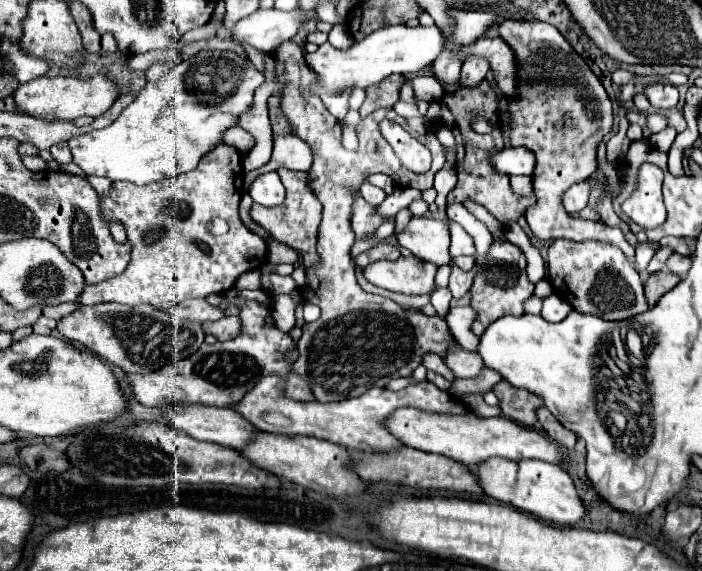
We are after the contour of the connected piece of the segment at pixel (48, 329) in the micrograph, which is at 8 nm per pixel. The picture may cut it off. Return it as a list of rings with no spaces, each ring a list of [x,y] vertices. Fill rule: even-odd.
[[[41,316],[35,324],[33,324],[33,334],[51,334],[57,326],[57,320],[51,320],[51,318],[45,318]]]

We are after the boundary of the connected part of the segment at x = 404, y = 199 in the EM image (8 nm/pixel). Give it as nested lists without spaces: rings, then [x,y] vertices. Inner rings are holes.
[[[397,187],[394,193],[388,195],[377,208],[377,212],[385,218],[395,217],[400,210],[407,208],[411,202],[417,199],[422,199],[421,191]]]

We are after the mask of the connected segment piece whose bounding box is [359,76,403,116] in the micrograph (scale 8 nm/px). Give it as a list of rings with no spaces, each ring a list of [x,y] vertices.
[[[389,76],[383,80],[383,84],[373,84],[367,88],[367,98],[361,104],[361,116],[371,114],[379,108],[393,108],[393,104],[399,100],[399,88],[403,86],[403,76]]]

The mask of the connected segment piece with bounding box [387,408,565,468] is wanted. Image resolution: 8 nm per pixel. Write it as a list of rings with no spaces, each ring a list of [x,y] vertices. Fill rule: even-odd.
[[[399,408],[387,420],[387,428],[391,430],[391,434],[399,436],[399,440],[405,446],[449,456],[471,468],[493,456],[507,458],[513,462],[535,458],[535,460],[543,460],[551,464],[561,464],[565,460],[559,446],[553,440],[549,440],[545,434],[525,428],[505,416],[497,416],[497,418],[479,418],[475,414],[451,416],[451,414],[419,412],[415,408]]]

